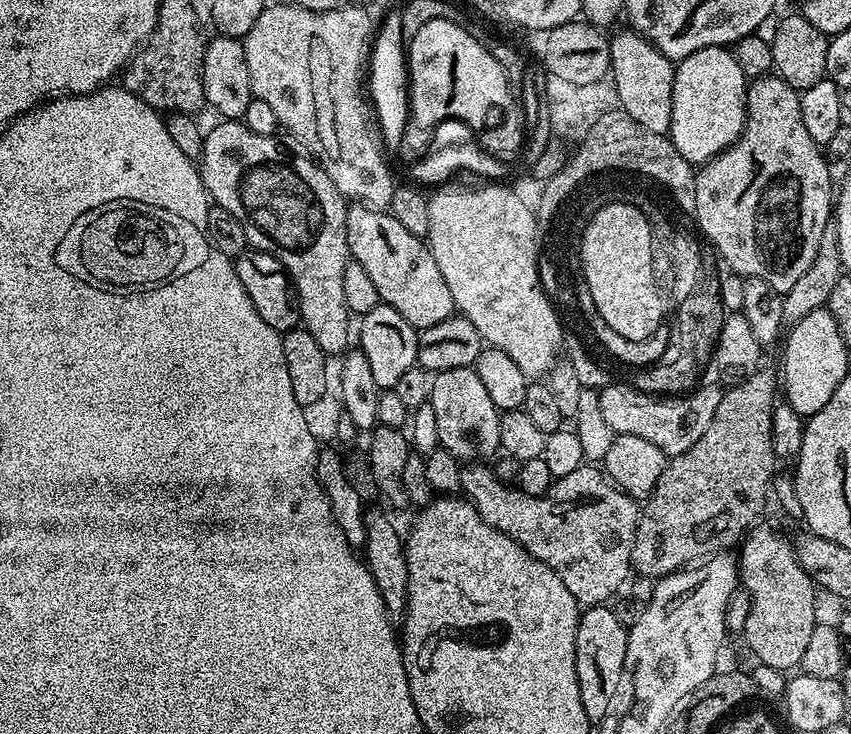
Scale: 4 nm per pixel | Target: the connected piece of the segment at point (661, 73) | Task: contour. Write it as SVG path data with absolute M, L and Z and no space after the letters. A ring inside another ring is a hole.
M631 30L611 33L610 58L610 81L616 87L619 107L648 133L667 133L672 121L672 91L676 73L673 61L666 59L645 36Z

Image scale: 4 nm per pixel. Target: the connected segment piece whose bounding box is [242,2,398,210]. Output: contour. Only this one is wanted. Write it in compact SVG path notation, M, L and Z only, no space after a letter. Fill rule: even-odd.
M280 2L273 8L272 5L265 7L242 43L253 97L274 109L280 128L297 136L309 148L307 151L311 159L324 169L344 197L367 204L369 208L384 210L389 207L391 195L398 184L396 180L392 181L377 117L366 91L366 69L369 67L373 37L374 24L372 26L364 8L345 6L329 12L311 12Z

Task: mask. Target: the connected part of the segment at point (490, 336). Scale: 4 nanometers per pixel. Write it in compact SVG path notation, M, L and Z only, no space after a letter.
M476 178L472 180L473 184L467 184L460 179L445 181L433 191L436 192L433 196L427 197L429 228L426 243L434 254L434 262L438 262L438 270L442 270L442 278L446 278L455 311L474 322L474 330L478 330L485 345L510 354L522 374L529 378L547 377L558 363L556 355L566 332L556 332L556 320L552 320L556 308L540 286L538 228L525 212L518 192L511 187L508 189L502 184L504 182Z

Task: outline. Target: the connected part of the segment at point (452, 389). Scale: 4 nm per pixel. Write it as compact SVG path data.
M475 367L455 368L436 373L434 378L434 394L431 402L434 406L435 421L439 428L439 447L448 451L455 460L461 462L488 462L500 447L499 408L490 402L490 394L478 379Z

